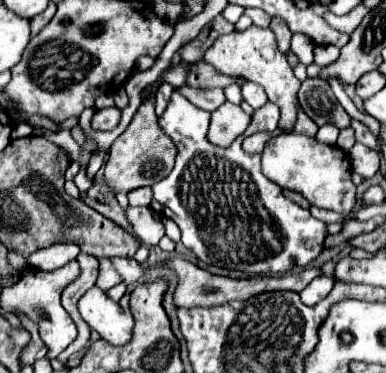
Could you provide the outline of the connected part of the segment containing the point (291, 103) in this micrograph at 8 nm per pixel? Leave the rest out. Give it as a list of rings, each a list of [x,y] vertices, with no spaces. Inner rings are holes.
[[[251,25],[245,31],[233,31],[229,35],[221,35],[205,53],[203,61],[207,61],[209,65],[213,65],[217,71],[231,75],[235,79],[245,79],[245,81],[253,81],[257,85],[261,85],[269,97],[269,101],[277,103],[281,109],[281,119],[279,119],[279,129],[285,133],[293,131],[295,121],[297,121],[297,113],[301,109],[299,101],[297,101],[297,91],[301,81],[295,77],[293,67],[289,65],[285,53],[281,53],[277,49],[273,31],[267,27],[255,27]]]

